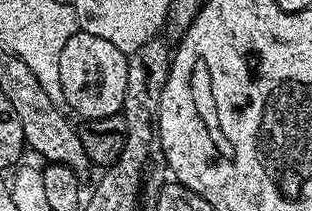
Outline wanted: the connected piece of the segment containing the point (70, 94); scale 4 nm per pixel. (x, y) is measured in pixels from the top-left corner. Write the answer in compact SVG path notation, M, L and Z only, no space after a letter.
M78 30L68 39L59 57L62 102L66 102L82 120L120 114L126 96L127 65L128 56L110 41Z

